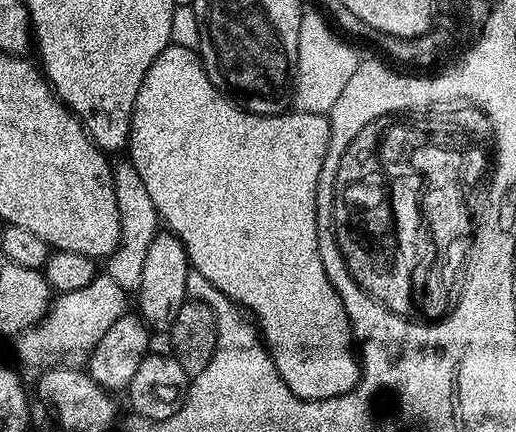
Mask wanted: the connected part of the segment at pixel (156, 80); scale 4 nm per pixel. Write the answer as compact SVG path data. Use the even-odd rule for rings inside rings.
M169 45L162 53L158 53L154 65L150 65L138 89L138 97L134 101L132 114L132 131L128 135L126 148L127 158L137 170L138 175L142 177L142 185L146 185L146 190L150 193L150 201L154 201L154 209L159 213L163 226L182 241L188 254L191 270L195 274L197 271L200 279L210 281L212 287L218 288L233 303L241 308L249 307L252 310L251 318L264 340L270 362L276 366L282 381L286 381L289 392L300 401L338 399L353 391L360 381L360 360L354 350L354 336L352 327L348 323L348 314L342 297L332 287L328 270L325 269L320 256L320 220L316 206L316 190L318 189L318 173L322 173L322 165L326 161L326 149L329 145L330 125L327 115L315 115L297 110L282 115L255 115L253 111L237 105L212 84L195 50Z

